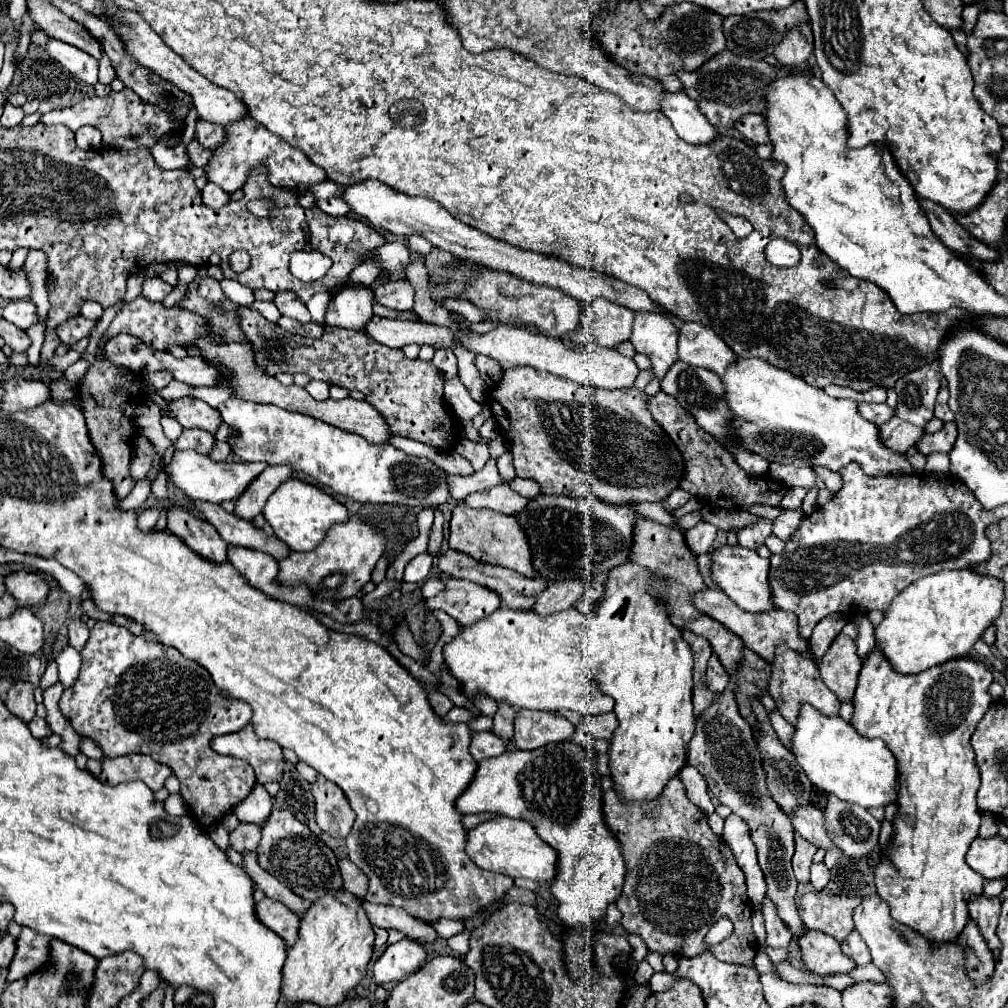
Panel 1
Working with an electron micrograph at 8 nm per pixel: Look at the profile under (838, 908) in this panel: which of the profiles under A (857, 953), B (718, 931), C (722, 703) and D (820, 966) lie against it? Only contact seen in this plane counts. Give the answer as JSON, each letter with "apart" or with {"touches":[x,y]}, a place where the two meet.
{"A":{"touches":[846,936]},"B":"apart","C":{"touches":[801,919]},"D":{"touches":[825,933]}}

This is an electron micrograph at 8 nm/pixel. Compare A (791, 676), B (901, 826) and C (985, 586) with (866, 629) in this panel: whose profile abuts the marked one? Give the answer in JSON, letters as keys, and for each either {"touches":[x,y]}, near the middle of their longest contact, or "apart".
{"A":"apart","B":{"touches":[868,654]},"C":{"touches":[874,637]}}

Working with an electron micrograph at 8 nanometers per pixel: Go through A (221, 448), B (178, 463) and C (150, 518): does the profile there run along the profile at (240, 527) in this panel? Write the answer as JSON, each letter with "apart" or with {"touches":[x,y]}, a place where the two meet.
{"A":"apart","B":{"touches":[206,500]},"C":"apart"}

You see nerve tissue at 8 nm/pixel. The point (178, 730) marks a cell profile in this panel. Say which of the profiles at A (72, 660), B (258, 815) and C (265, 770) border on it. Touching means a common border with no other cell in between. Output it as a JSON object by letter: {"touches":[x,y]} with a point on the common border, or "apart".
{"A":{"touches":[78,671]},"B":{"touches":[246,796]},"C":{"touches":[233,755]}}

